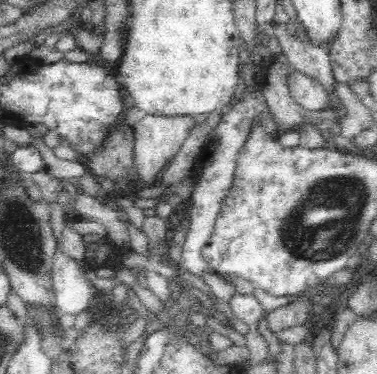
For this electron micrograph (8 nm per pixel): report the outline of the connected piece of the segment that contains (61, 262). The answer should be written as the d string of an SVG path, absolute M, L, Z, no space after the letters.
M61 249L54 253L50 280L53 304L61 314L76 316L92 306L95 290L84 274L81 261Z

